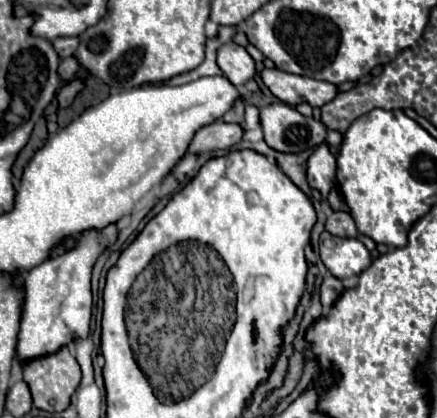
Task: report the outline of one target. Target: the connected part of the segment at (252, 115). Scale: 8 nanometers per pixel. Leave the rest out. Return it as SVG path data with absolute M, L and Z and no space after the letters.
M246 105L246 129L256 129L260 125L260 109L256 105Z

